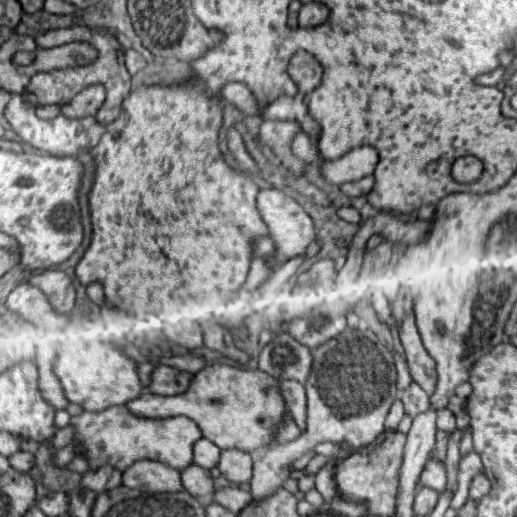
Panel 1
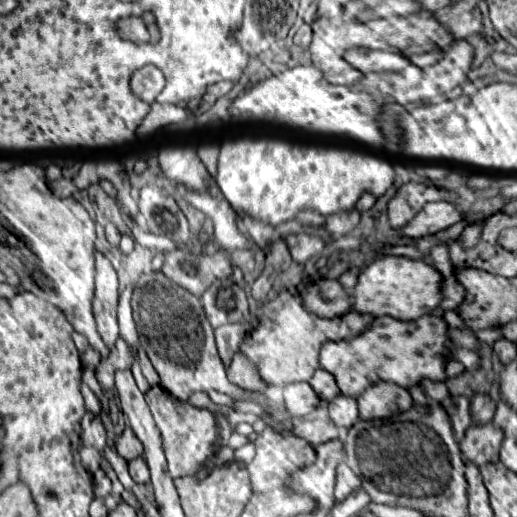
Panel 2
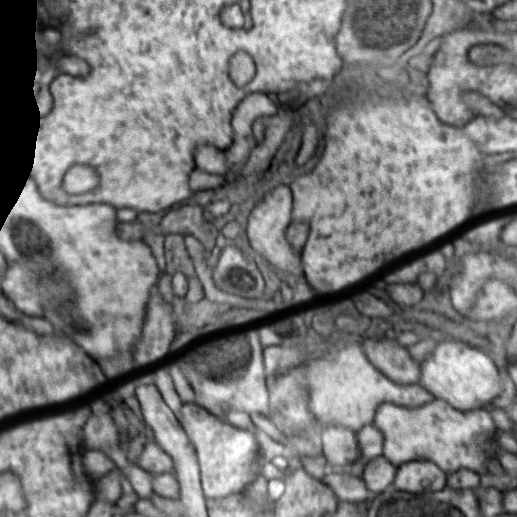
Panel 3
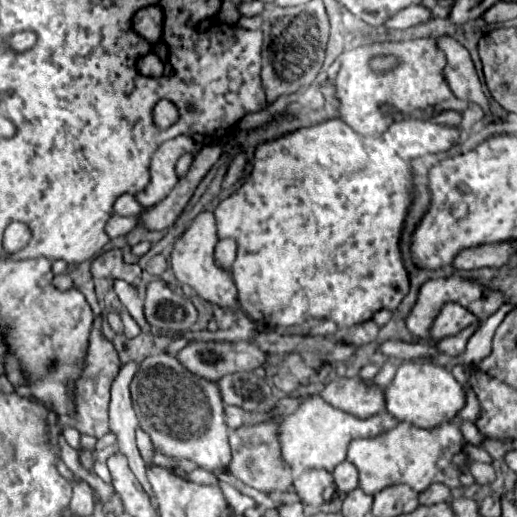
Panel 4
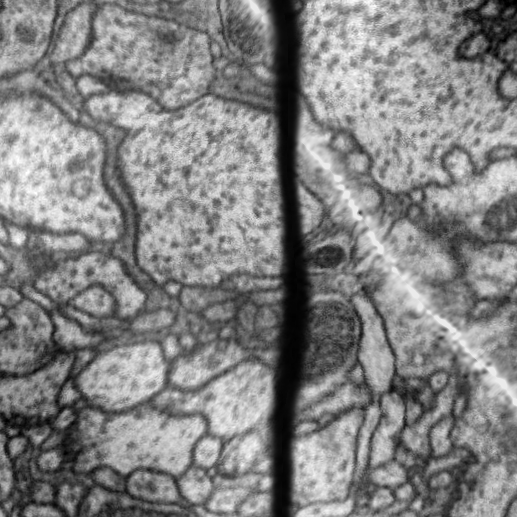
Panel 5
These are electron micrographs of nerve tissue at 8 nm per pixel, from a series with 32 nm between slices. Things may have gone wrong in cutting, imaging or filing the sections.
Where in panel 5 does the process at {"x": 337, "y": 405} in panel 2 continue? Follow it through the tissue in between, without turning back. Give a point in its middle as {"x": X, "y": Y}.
{"x": 197, "y": 487}

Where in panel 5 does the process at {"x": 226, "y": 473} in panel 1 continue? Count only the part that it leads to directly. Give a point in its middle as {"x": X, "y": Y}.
{"x": 241, "y": 455}

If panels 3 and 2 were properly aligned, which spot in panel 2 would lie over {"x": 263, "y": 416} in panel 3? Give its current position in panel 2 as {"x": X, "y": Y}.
{"x": 221, "y": 392}

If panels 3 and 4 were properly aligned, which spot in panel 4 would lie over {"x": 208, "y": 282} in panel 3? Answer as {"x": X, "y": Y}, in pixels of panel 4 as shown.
{"x": 141, "y": 319}

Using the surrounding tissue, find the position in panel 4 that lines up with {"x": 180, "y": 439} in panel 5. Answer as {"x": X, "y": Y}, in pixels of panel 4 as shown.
{"x": 371, "y": 459}

